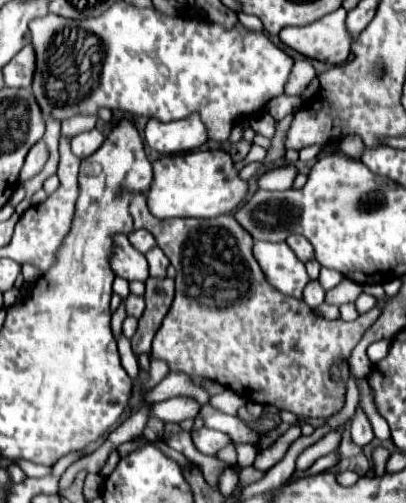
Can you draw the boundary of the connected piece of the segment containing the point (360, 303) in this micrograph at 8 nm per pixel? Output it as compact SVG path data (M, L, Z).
M361 293L361 295L357 297L355 305L357 305L357 311L359 311L359 313L363 313L363 311L369 311L369 309L373 309L373 305L377 305L377 299L375 299L373 295Z

